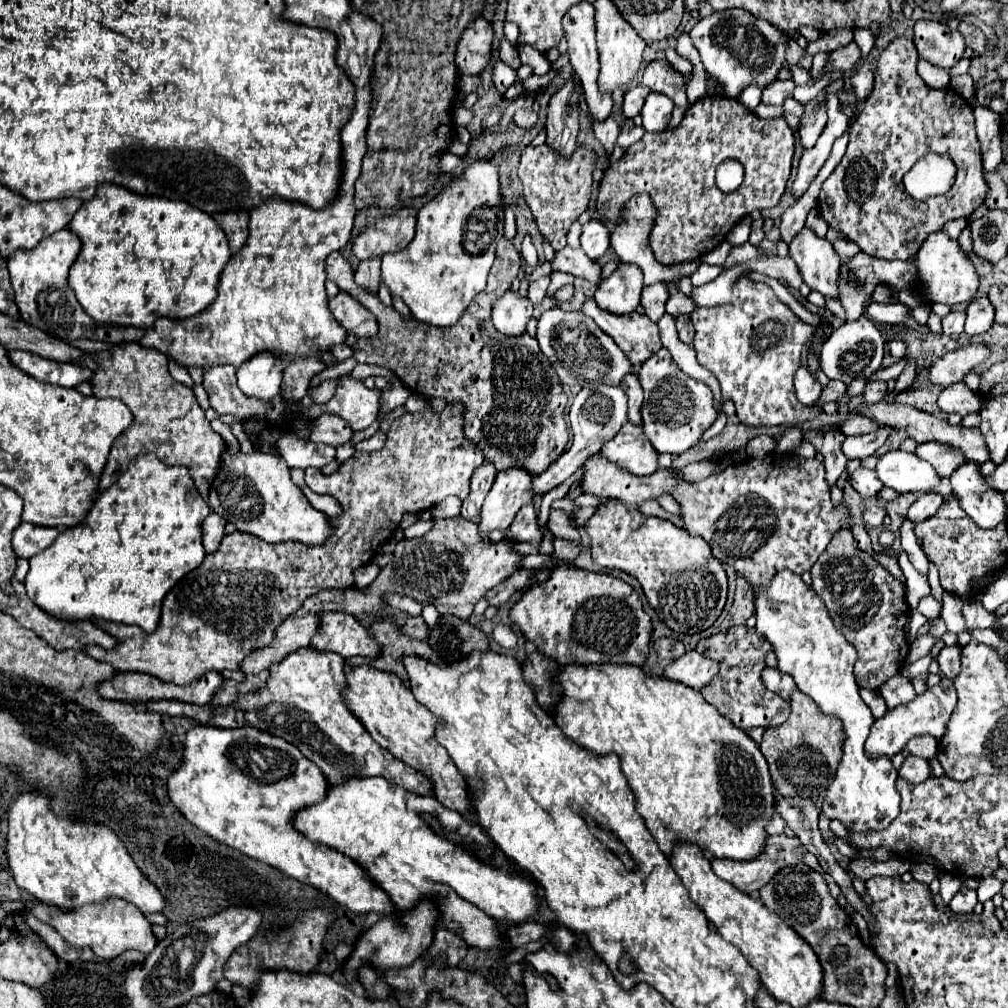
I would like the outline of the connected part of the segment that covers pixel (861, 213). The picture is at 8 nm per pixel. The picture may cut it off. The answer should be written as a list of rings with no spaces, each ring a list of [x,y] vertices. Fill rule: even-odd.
[[[898,37],[880,55],[874,91],[866,99],[856,121],[852,123],[846,155],[838,163],[838,167],[832,171],[832,175],[822,183],[820,199],[818,199],[820,213],[830,227],[840,231],[850,241],[854,241],[868,255],[886,259],[886,261],[910,259],[930,233],[940,231],[946,221],[960,219],[960,217],[968,219],[984,203],[988,193],[988,183],[982,171],[982,151],[974,131],[972,107],[952,89],[928,87],[916,73],[916,65],[918,65],[918,55],[916,55],[916,47],[912,39]],[[944,137],[948,139],[948,155],[958,169],[954,185],[950,187],[948,193],[940,197],[932,197],[930,201],[914,201],[914,197],[910,197],[904,191],[902,177],[910,171],[912,159],[924,157],[928,151],[932,151],[932,145],[942,143],[940,139]]]

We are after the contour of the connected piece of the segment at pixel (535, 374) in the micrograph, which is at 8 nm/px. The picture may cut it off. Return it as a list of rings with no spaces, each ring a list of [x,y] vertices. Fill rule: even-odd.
[[[502,237],[486,289],[478,293],[462,319],[450,329],[434,329],[416,319],[404,319],[396,309],[382,305],[378,295],[366,293],[354,283],[350,263],[338,251],[326,259],[326,279],[352,293],[378,319],[378,337],[354,347],[358,363],[390,369],[416,395],[438,397],[446,403],[460,401],[464,405],[466,439],[484,453],[486,461],[494,463],[498,471],[526,469],[530,475],[540,475],[564,453],[568,443],[568,427],[564,423],[566,393],[550,361],[538,349],[538,341],[528,333],[516,339],[506,337],[494,329],[490,317],[494,301],[510,289],[521,265],[522,257],[512,241]]]

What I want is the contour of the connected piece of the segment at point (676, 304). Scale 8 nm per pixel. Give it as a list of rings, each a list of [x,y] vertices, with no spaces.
[[[666,281],[664,285],[670,295],[666,301],[666,313],[670,313],[672,317],[678,317],[684,313],[692,313],[696,309],[696,303],[690,297],[686,297],[680,289],[676,289],[676,285],[672,281]]]

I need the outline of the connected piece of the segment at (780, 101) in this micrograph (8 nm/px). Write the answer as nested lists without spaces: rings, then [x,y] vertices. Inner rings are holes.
[[[788,79],[788,81],[774,81],[774,85],[768,85],[762,91],[762,103],[780,107],[780,105],[784,105],[784,101],[788,97],[792,97],[794,87],[796,87],[796,83],[792,79]]]

